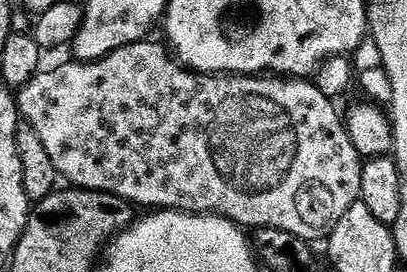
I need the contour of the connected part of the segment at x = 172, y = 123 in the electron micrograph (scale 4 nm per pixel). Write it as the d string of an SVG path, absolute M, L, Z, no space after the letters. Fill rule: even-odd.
M149 39L140 41L138 44L129 44L120 50L116 50L112 54L108 54L103 60L92 60L89 62L69 62L63 68L54 68L51 72L47 70L39 71L38 75L33 76L27 84L17 93L16 103L21 119L32 130L36 132L40 142L43 143L44 150L48 152L48 158L52 158L54 163L54 171L59 177L62 176L75 188L87 188L93 192L107 192L113 196L119 196L121 200L129 200L131 205L138 206L143 204L146 210L177 210L183 214L211 214L215 217L230 220L233 224L241 226L243 229L261 230L264 228L275 228L276 230L284 230L288 234L292 234L298 240L307 242L315 242L327 235L330 229L336 226L336 222L340 222L340 218L344 218L344 214L348 214L348 210L352 205L359 203L360 200L360 174L362 173L363 157L358 155L356 146L350 141L350 135L346 133L346 125L343 117L338 116L335 101L330 100L324 94L320 94L317 83L311 82L306 78L267 78L262 74L253 76L231 76L229 74L199 74L187 70L183 65L179 64L177 59L161 43L150 44ZM246 92L258 92L262 96L272 96L274 100L278 100L280 104L284 104L284 108L288 110L288 114L292 116L294 126L298 128L300 134L300 152L296 156L296 166L292 170L292 174L286 178L284 186L278 188L272 194L266 196L238 196L238 198L230 198L230 192L224 190L224 186L220 188L220 184L210 184L210 180L216 182L216 178L208 176L214 172L206 172L206 138L210 136L210 128L212 122L218 120L216 116L216 108L232 98L236 98L238 94L246 94Z

